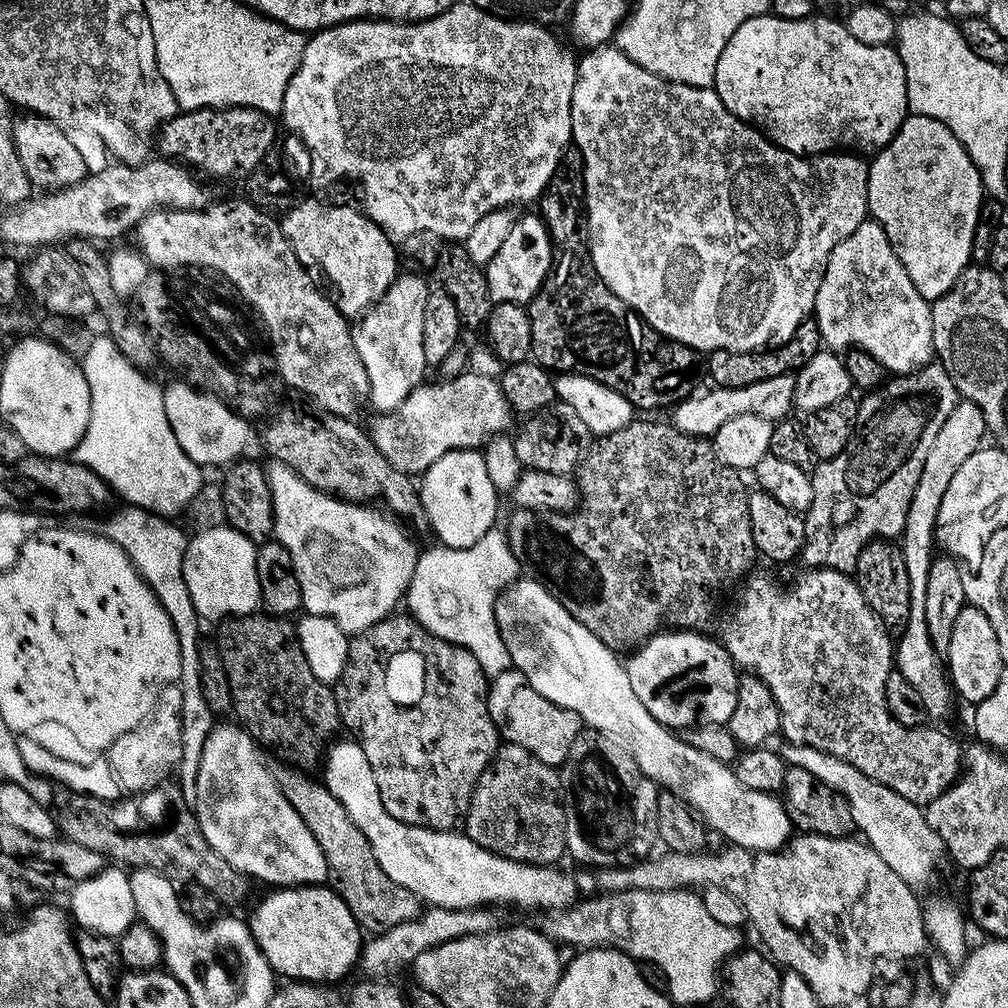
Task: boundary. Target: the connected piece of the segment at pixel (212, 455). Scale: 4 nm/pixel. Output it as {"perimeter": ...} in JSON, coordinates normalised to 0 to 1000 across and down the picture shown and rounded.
{"perimeter":[[[194,387],[190,388],[192,389],[175,389],[166,394],[168,417],[183,450],[199,462],[224,462],[231,459],[239,453],[241,448],[238,447],[246,440],[249,418],[221,397]]]}

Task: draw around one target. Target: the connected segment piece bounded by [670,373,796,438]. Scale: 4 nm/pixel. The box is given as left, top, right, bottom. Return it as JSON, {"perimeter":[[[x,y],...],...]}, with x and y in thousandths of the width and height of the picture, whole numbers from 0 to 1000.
{"perimeter":[[[785,370],[770,372],[768,375],[758,376],[742,384],[715,385],[707,384],[706,388],[693,393],[688,391],[680,394],[670,402],[670,409],[665,413],[666,420],[675,429],[683,432],[702,435],[709,432],[713,423],[725,414],[732,414],[738,410],[752,411],[761,417],[772,419],[779,416],[788,405],[787,395],[789,389],[790,374]]]}

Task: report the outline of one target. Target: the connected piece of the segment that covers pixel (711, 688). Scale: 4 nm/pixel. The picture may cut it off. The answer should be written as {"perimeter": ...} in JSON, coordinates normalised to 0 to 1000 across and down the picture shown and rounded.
{"perimeter":[[[656,625],[622,652],[621,666],[629,688],[660,722],[683,724],[691,718],[721,719],[728,708],[731,664],[717,638],[698,630],[702,629]]]}

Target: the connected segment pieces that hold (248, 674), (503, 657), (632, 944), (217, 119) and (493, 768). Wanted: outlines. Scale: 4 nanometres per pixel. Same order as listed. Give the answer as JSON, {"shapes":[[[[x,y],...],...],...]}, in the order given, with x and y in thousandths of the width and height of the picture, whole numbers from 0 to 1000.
{"shapes":[[[[258,610],[232,611],[223,614],[215,622],[219,623],[214,627],[213,642],[222,658],[226,679],[230,682],[232,706],[239,710],[237,713],[246,725],[263,739],[271,738],[276,745],[283,746],[293,761],[310,764],[313,757],[316,759],[322,753],[327,739],[334,733],[333,725],[338,725],[338,695],[335,690],[333,694],[330,684],[319,678],[308,663],[308,657],[304,657],[304,649],[294,630],[294,619],[291,616],[277,615],[274,611]]],[[[489,526],[478,530],[470,542],[461,544],[442,544],[432,542],[416,549],[411,562],[411,569],[405,578],[403,588],[404,606],[416,615],[420,623],[430,627],[448,639],[455,639],[457,642],[467,644],[474,657],[480,662],[481,671],[487,673],[495,667],[505,666],[508,654],[504,643],[496,631],[496,623],[492,619],[492,593],[517,570],[517,557],[504,537],[499,527]]],[[[623,881],[620,885],[594,887],[595,889],[589,890],[588,893],[576,892],[564,900],[545,904],[541,908],[544,910],[534,917],[534,921],[543,928],[545,933],[555,935],[557,938],[572,937],[570,939],[575,942],[592,940],[595,938],[606,938],[622,944],[632,954],[644,952],[659,963],[659,968],[663,971],[661,984],[668,997],[698,996],[715,979],[718,955],[735,943],[734,927],[736,925],[734,921],[711,915],[701,905],[697,888],[690,886],[689,889],[688,886],[689,884],[677,881],[660,885]]],[[[191,107],[189,109],[180,110],[178,113],[171,116],[170,119],[164,121],[163,126],[159,128],[157,132],[157,147],[159,147],[164,156],[174,157],[180,161],[186,160],[191,168],[204,171],[208,175],[234,175],[237,171],[244,171],[244,173],[249,172],[251,168],[254,168],[258,164],[258,159],[261,157],[261,154],[264,153],[264,149],[270,144],[275,142],[276,137],[274,137],[274,123],[269,114],[265,111],[261,111],[256,107]]],[[[507,736],[493,741],[492,748],[484,758],[484,763],[476,769],[464,808],[458,814],[462,828],[478,840],[485,841],[507,853],[519,853],[521,857],[548,859],[556,848],[561,848],[563,840],[563,819],[562,816],[562,798],[556,795],[556,770],[549,759],[538,756],[526,744]]]]}

